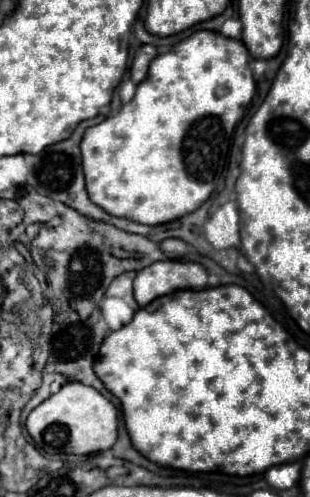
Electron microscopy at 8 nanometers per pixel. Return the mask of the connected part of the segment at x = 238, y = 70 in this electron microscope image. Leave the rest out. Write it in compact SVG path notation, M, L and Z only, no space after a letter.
M200 29L200 31L192 33L190 37L186 37L184 41L180 41L178 45L174 45L168 53L158 55L150 63L148 77L138 85L134 99L130 103L122 105L122 109L116 115L104 119L100 125L88 127L86 133L84 133L84 139L80 143L80 149L82 149L82 169L84 169L84 175L86 175L86 189L88 189L90 199L98 207L106 209L106 213L110 213L110 215L130 217L132 221L146 223L146 225L168 223L172 219L180 219L182 215L196 211L210 197L210 193L216 187L216 179L220 177L220 173L222 173L222 169L226 165L232 131L234 131L236 123L242 119L244 107L252 101L254 91L256 91L256 85L254 85L254 77L252 77L252 69L250 69L250 53L248 53L246 45L240 39L232 39L232 37L224 37L222 33L216 33L216 31Z

